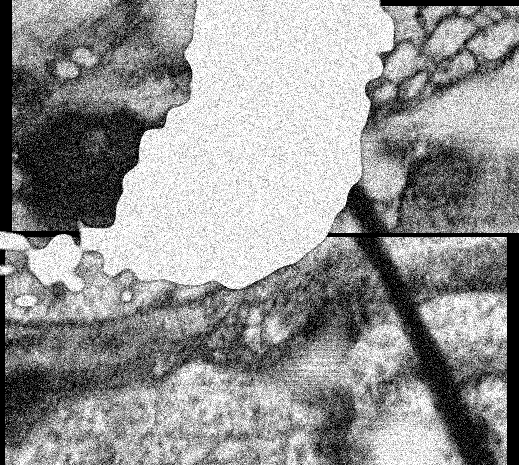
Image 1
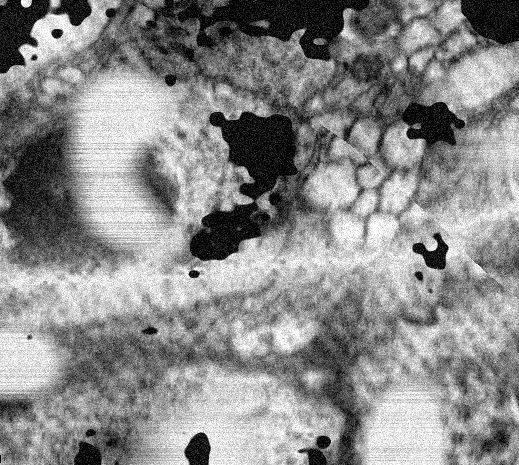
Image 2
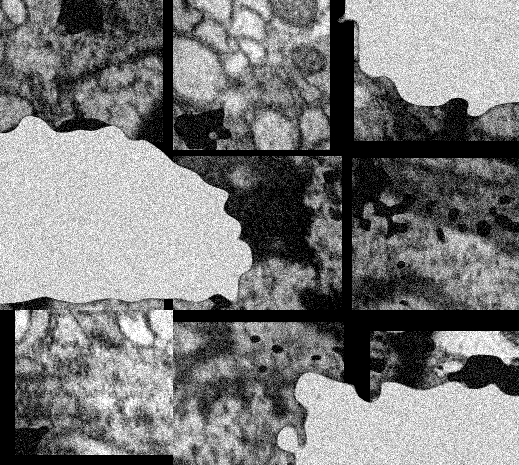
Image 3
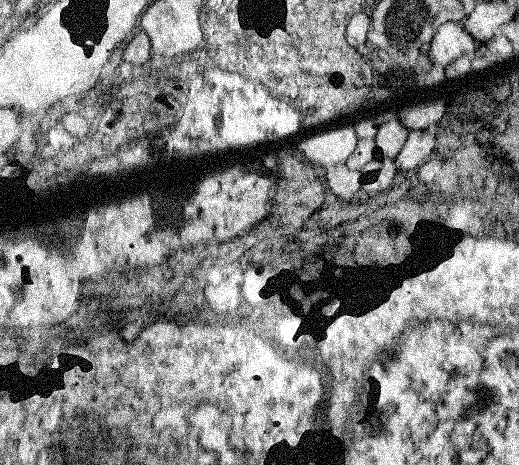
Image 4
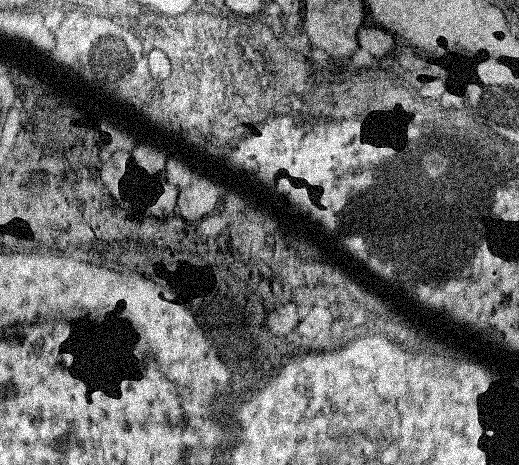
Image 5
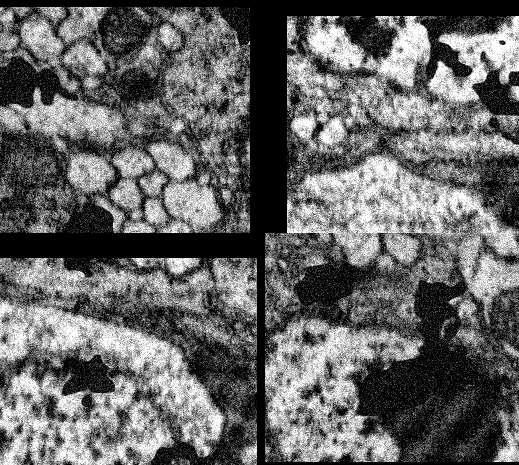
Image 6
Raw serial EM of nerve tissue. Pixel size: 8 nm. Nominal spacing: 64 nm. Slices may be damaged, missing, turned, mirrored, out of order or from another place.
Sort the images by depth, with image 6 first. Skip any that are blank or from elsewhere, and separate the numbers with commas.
6, 5, 1, 4, 2, 3

